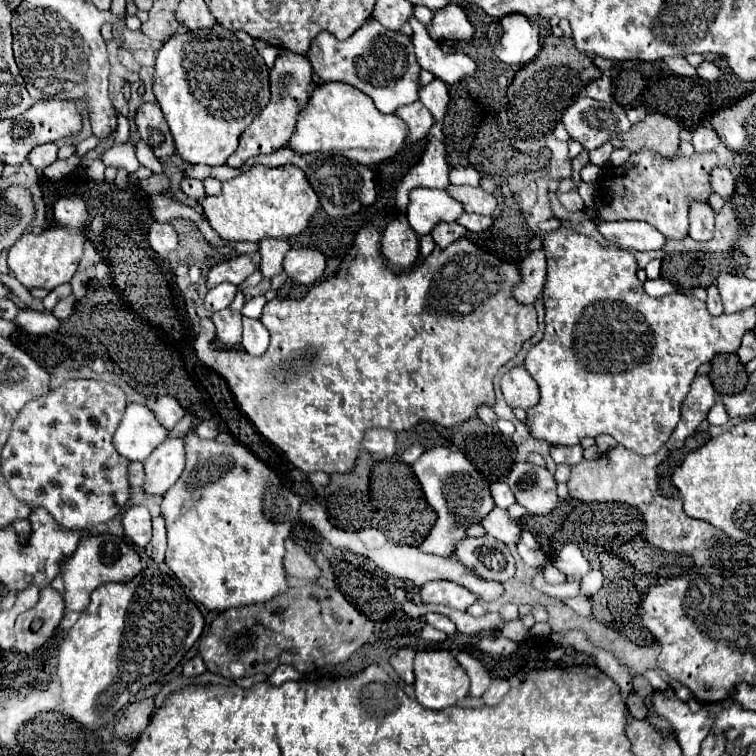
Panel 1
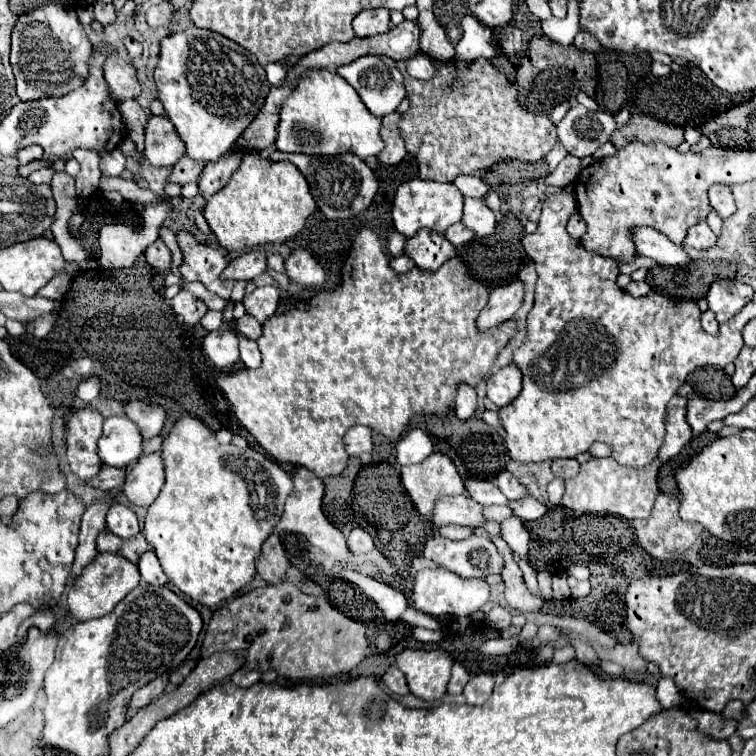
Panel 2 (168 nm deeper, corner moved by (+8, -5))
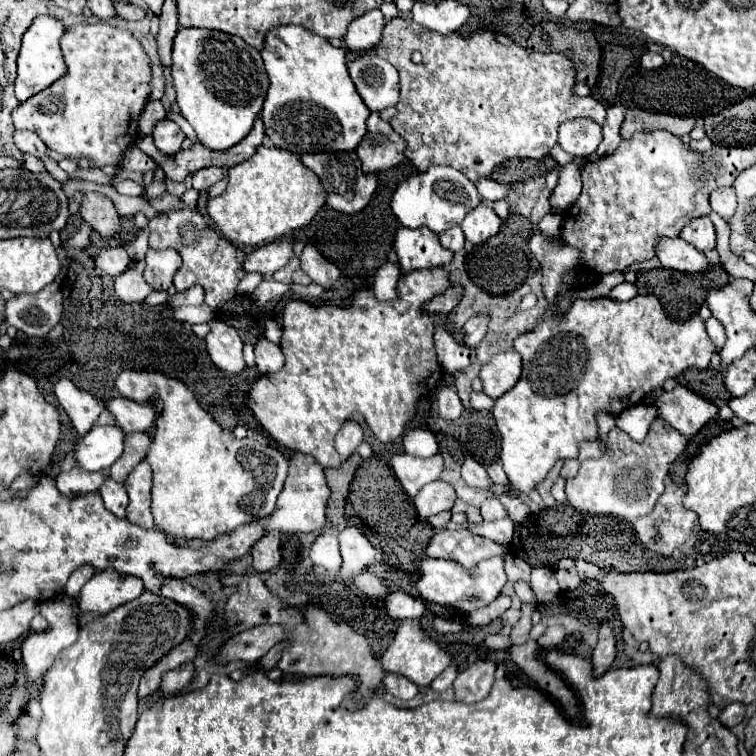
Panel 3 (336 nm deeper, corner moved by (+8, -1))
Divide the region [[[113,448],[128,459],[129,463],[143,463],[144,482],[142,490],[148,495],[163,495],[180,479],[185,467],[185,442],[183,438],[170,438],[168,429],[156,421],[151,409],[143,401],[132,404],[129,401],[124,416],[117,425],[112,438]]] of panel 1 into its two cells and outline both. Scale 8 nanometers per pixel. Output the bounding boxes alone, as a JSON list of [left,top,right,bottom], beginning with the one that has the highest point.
[[112,401,168,463],[142,437,184,495]]

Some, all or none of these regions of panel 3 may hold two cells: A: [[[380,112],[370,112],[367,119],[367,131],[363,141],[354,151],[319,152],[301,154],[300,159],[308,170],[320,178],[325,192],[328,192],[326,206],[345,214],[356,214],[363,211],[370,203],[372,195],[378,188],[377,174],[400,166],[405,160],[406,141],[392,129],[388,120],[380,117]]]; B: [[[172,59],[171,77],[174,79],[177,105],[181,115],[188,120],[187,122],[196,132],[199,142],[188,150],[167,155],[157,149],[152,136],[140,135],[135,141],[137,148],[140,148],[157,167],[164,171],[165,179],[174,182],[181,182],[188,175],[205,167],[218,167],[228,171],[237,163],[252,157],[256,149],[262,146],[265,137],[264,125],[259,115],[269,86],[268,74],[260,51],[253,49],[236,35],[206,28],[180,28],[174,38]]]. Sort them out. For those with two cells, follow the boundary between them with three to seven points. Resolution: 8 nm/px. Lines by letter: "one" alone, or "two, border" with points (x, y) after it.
A: two, border (354, 150), (362, 170), (365, 173), (376, 174)
B: two, border (258, 118), (250, 130), (229, 148), (217, 150), (198, 142)

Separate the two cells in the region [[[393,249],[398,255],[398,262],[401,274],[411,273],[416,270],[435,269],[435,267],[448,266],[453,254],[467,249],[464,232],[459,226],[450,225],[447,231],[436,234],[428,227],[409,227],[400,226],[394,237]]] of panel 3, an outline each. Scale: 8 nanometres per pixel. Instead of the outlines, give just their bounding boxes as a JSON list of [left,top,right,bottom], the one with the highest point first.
[[438,225,467,254],[393,226,453,274]]

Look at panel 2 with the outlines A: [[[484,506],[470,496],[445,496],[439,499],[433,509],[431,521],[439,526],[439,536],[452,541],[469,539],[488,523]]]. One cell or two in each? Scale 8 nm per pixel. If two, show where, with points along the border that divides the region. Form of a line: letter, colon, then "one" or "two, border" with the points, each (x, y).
A: two, border (439, 526), (455, 524), (471, 527), (476, 531)

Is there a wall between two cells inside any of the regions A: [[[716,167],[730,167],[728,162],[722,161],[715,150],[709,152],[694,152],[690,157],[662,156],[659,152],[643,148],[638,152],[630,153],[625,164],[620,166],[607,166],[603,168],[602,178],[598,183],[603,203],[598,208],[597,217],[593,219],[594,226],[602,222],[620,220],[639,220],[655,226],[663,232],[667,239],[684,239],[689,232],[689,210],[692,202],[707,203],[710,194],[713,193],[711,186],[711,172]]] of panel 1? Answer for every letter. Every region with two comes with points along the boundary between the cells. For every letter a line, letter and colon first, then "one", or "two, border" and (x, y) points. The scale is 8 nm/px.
A: one

